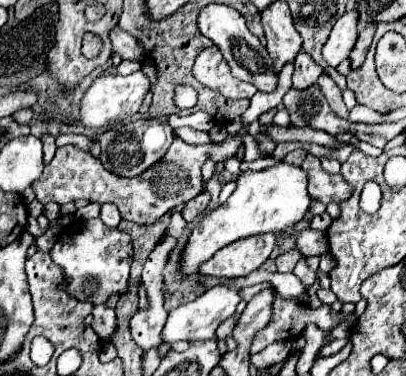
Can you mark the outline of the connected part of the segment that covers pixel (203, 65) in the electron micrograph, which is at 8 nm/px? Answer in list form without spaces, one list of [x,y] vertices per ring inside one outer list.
[[[210,46],[198,54],[192,72],[200,84],[220,92],[226,98],[252,98],[256,94],[256,88],[252,84],[232,76],[228,64],[224,62],[224,58],[220,58],[216,46]]]

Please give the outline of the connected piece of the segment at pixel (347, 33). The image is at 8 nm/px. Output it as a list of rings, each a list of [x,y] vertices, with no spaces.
[[[358,10],[346,12],[332,28],[324,48],[322,48],[322,58],[328,62],[328,66],[336,68],[342,60],[348,58],[352,52],[352,46],[356,44],[356,34],[358,34]]]

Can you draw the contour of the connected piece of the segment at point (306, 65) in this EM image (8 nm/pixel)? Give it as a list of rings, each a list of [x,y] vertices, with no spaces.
[[[300,52],[294,60],[294,74],[292,74],[292,86],[298,90],[306,90],[310,86],[316,84],[316,80],[320,78],[322,68],[306,54]]]

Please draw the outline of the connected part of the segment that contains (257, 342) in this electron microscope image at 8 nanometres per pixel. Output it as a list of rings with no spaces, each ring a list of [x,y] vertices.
[[[278,292],[272,302],[272,318],[266,328],[262,328],[250,346],[250,354],[264,350],[268,344],[278,340],[294,340],[300,336],[304,326],[314,323],[323,330],[331,330],[338,325],[340,313],[331,315],[331,306],[323,304],[317,309],[310,308],[294,298],[282,298]]]

